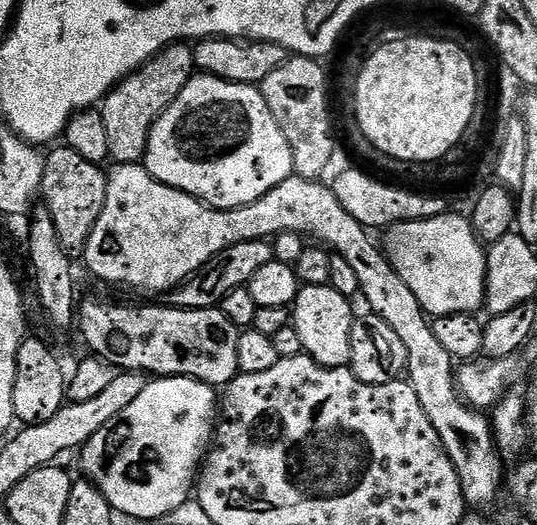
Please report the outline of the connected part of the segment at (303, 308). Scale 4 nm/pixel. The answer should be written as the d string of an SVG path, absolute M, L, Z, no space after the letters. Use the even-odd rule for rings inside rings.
M331 285L327 287L301 286L296 302L290 311L291 326L296 328L298 341L302 341L304 354L309 355L323 367L348 367L352 361L350 333L354 312L349 296L338 293Z

